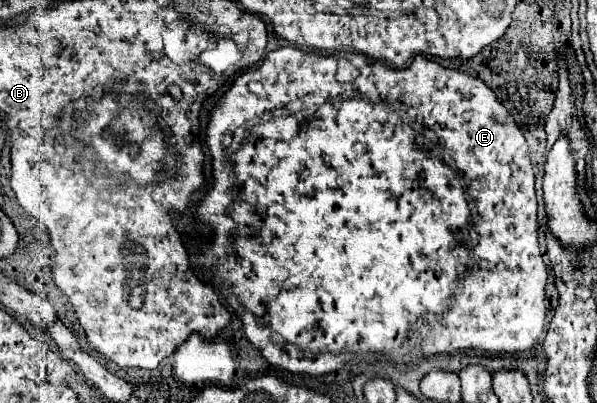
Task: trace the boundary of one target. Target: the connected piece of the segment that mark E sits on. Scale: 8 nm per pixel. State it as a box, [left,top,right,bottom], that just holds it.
[197,46,549,376]

